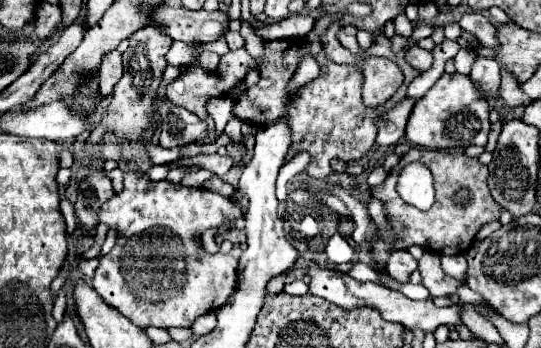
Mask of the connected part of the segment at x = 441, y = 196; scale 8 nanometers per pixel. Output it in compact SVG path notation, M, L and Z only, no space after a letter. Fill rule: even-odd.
M411 148L399 162L395 170L389 172L387 180L371 190L371 196L379 198L381 202L387 204L387 214L389 214L389 224L395 230L395 248L409 248L411 244L419 244L425 250L439 252L439 254L463 254L475 240L475 234L485 226L487 222L499 220L503 208L491 198L489 186L489 168L483 166L477 158L467 158L463 154L447 152L447 150L423 150L423 148ZM411 162L421 162L425 164L431 174L433 174L433 184L435 184L435 204L429 210L419 210L407 202L397 192L397 178L403 170L403 166ZM407 226L409 230L401 236L399 228Z

